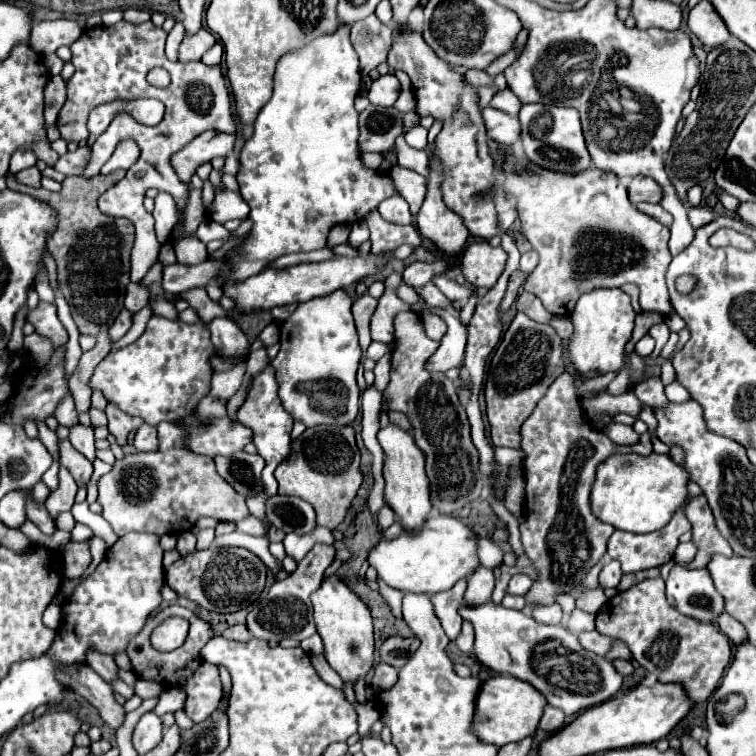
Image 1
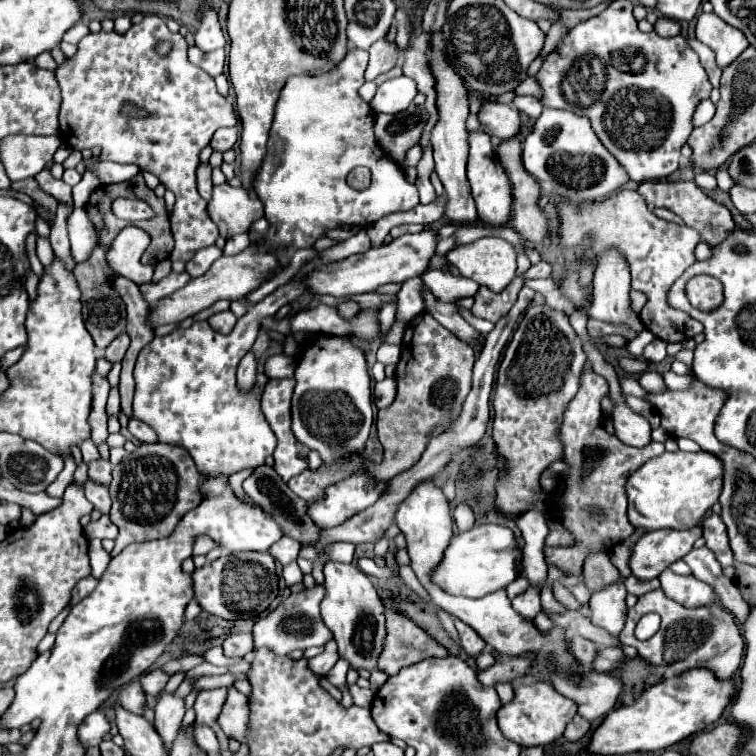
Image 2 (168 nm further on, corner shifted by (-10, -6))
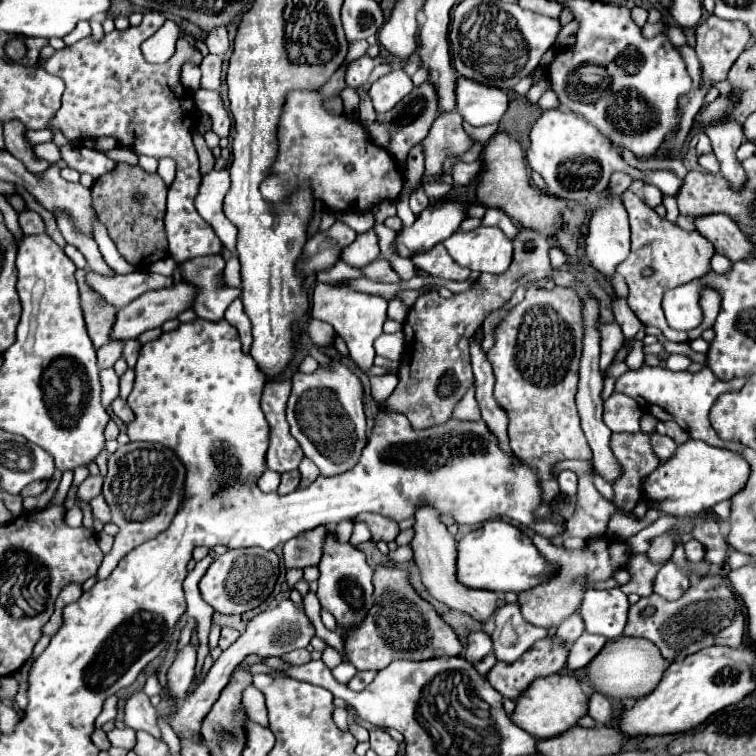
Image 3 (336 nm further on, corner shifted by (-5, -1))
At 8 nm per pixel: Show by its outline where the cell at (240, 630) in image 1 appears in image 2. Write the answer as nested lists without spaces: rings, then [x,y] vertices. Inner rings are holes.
[[[238,633],[238,635],[230,635],[224,643],[224,655],[226,657],[244,657],[252,651],[252,635],[250,633]]]

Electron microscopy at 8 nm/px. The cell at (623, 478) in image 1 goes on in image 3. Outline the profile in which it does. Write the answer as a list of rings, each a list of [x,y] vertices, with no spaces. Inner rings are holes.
[[[689,440],[677,448],[677,452],[661,462],[641,484],[643,500],[649,504],[657,504],[655,508],[663,514],[675,516],[683,520],[691,514],[699,514],[703,510],[713,508],[715,504],[729,500],[741,486],[747,482],[749,464],[729,450],[713,448],[699,440]]]

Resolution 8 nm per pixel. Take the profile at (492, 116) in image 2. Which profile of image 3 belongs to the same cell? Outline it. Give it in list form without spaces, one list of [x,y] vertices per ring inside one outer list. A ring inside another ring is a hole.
[[[457,78],[457,112],[471,126],[497,124],[507,112],[507,94],[497,88]]]

